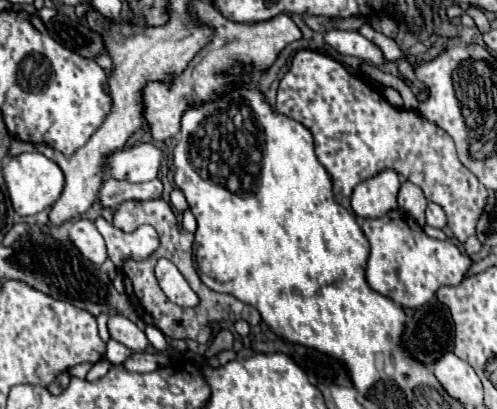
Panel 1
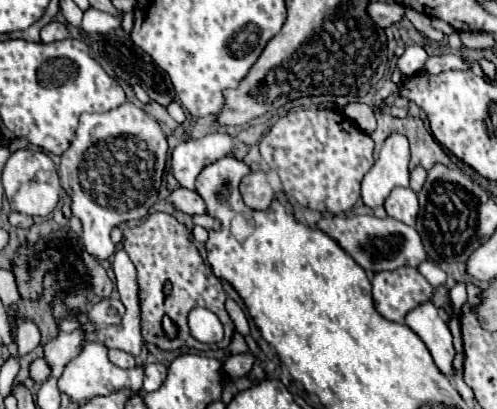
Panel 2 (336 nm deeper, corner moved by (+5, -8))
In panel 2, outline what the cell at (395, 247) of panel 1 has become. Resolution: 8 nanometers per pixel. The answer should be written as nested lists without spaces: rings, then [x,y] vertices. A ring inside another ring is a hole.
[[[411,266],[377,272],[373,276],[373,300],[381,316],[393,322],[403,322],[407,312],[429,302],[433,286],[425,276]]]

